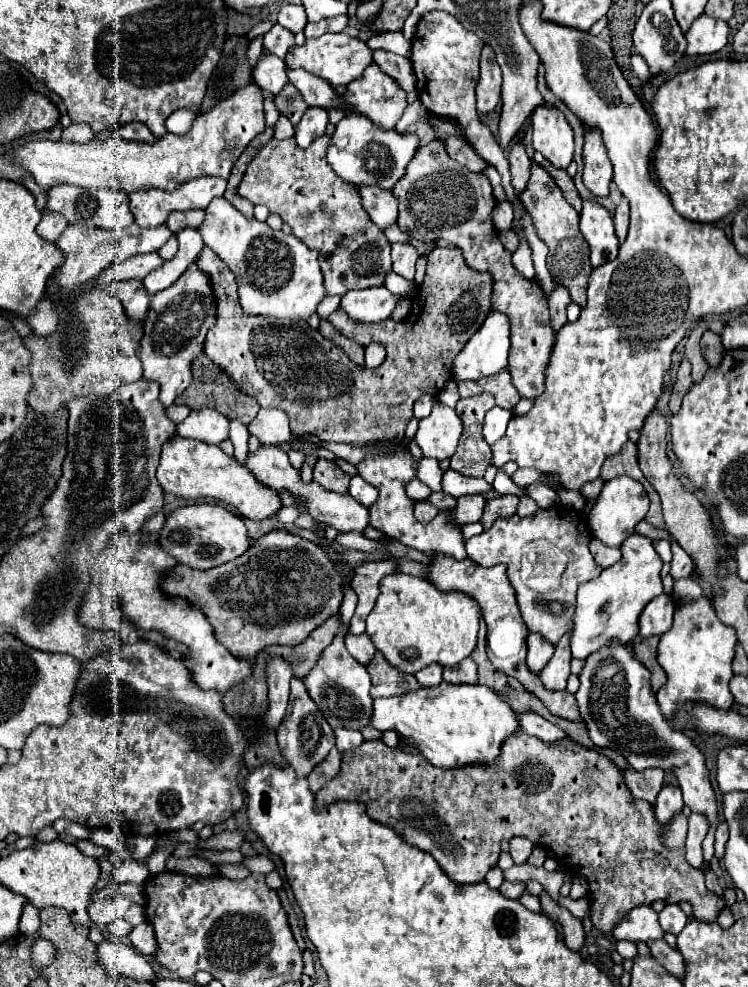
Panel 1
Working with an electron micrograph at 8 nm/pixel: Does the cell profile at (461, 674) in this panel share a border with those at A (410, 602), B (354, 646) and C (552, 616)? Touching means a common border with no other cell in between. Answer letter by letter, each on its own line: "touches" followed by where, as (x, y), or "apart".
A: touches (458, 663)
B: apart
C: apart

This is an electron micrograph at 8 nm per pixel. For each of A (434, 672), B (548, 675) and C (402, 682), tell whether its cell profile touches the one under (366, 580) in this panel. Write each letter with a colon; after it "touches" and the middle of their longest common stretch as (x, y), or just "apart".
A: apart
B: apart
C: apart

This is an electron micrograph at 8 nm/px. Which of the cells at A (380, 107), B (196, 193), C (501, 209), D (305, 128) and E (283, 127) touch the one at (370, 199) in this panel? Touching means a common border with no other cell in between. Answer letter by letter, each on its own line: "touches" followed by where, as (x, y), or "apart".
A: apart
B: apart
C: apart
D: apart
E: apart

